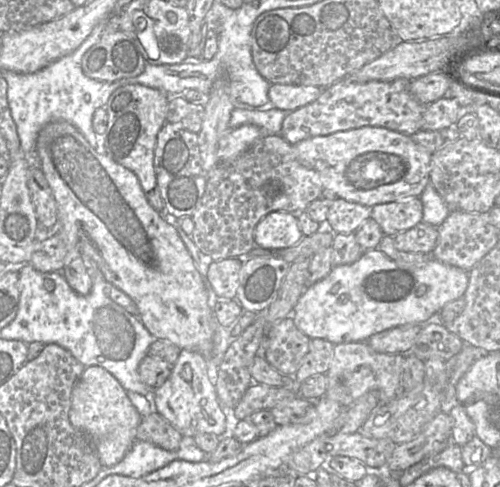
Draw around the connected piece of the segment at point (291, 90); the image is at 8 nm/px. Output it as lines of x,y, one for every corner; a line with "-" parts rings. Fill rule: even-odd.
272,84
268,90
270,106
292,112
315,101
323,89
317,86

